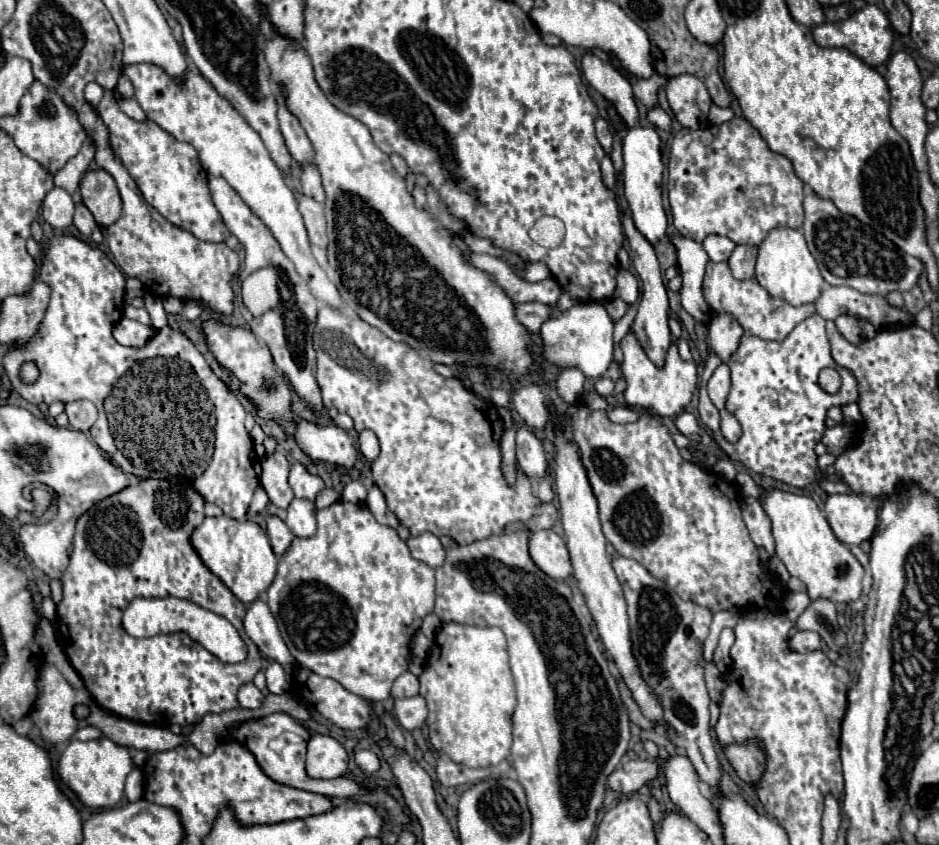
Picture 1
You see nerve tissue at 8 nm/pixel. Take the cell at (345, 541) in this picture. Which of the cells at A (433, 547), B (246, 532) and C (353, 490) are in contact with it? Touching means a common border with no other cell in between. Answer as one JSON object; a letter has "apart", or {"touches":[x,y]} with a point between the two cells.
{"A":{"touches":[418,558]},"B":{"touches":[275,576]},"C":{"touches":[352,502]}}

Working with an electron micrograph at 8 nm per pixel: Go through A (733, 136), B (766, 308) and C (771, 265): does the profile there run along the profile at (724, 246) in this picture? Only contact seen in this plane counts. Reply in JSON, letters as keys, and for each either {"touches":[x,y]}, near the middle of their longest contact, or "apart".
{"A":{"touches":[721,235]},"B":{"touches":[717,262]},"C":"apart"}

